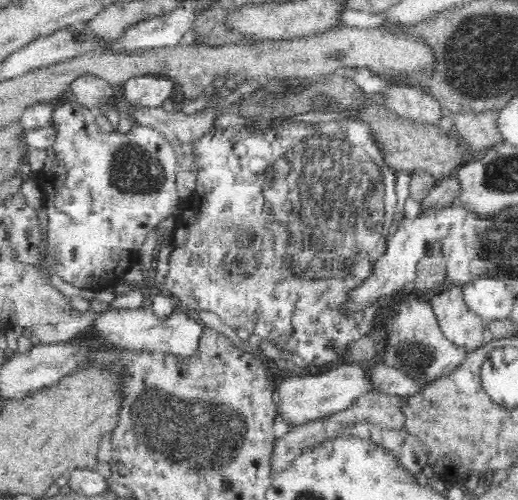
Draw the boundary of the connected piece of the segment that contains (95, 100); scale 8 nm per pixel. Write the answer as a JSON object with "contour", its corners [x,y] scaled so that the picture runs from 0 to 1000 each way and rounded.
{"contour":[[[154,146],[143,154],[143,160],[139,160],[139,164],[133,168],[133,174],[147,192],[143,200],[145,204],[151,204],[156,212],[174,216],[174,220],[207,228],[212,248],[218,252],[228,250],[228,224],[224,220],[218,220],[216,226],[210,226],[210,222],[187,222],[189,216],[210,216],[210,208],[207,208],[207,196],[226,182],[226,176],[214,170],[208,162],[178,146]]]}

